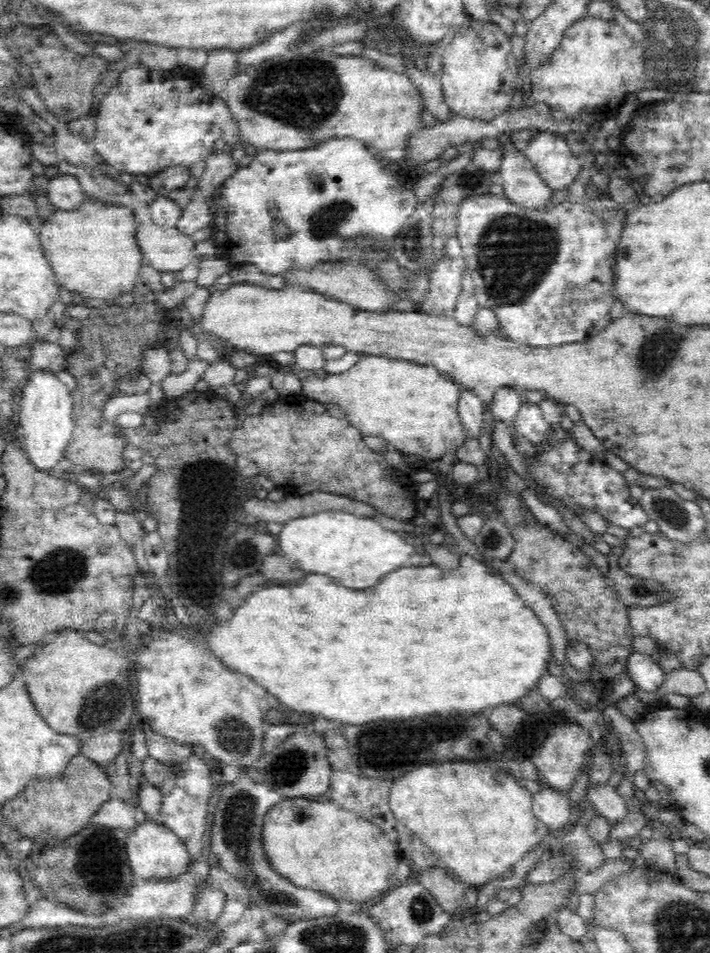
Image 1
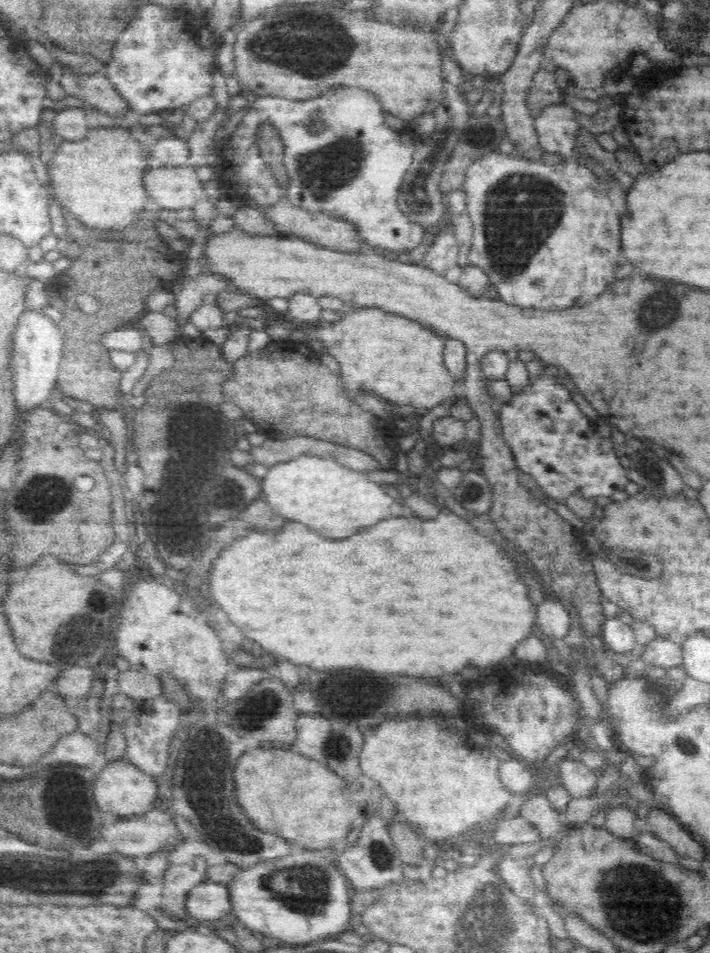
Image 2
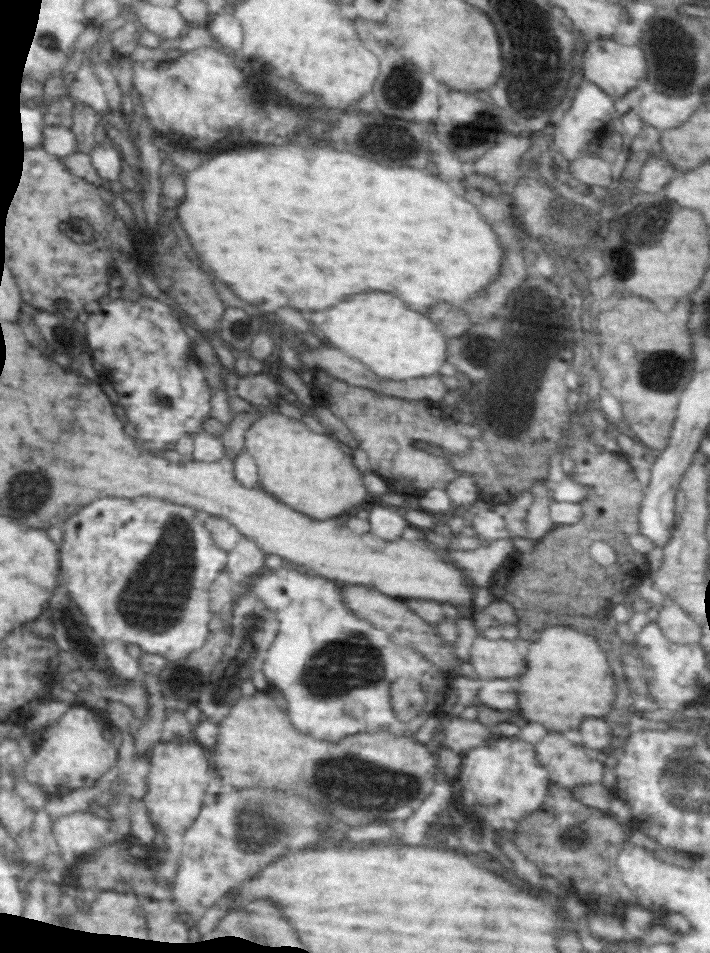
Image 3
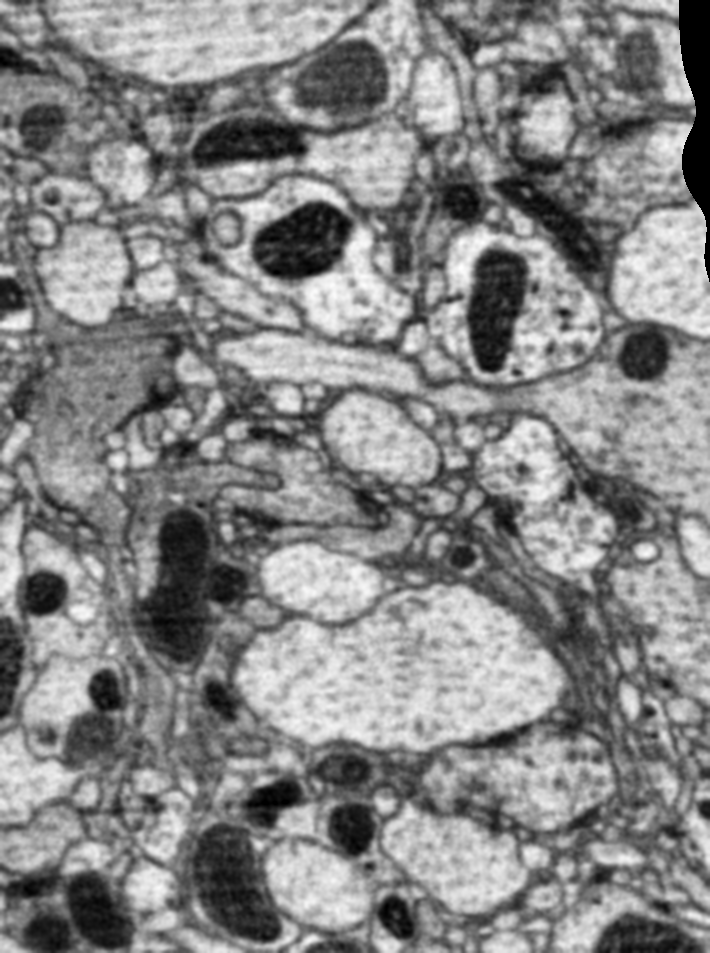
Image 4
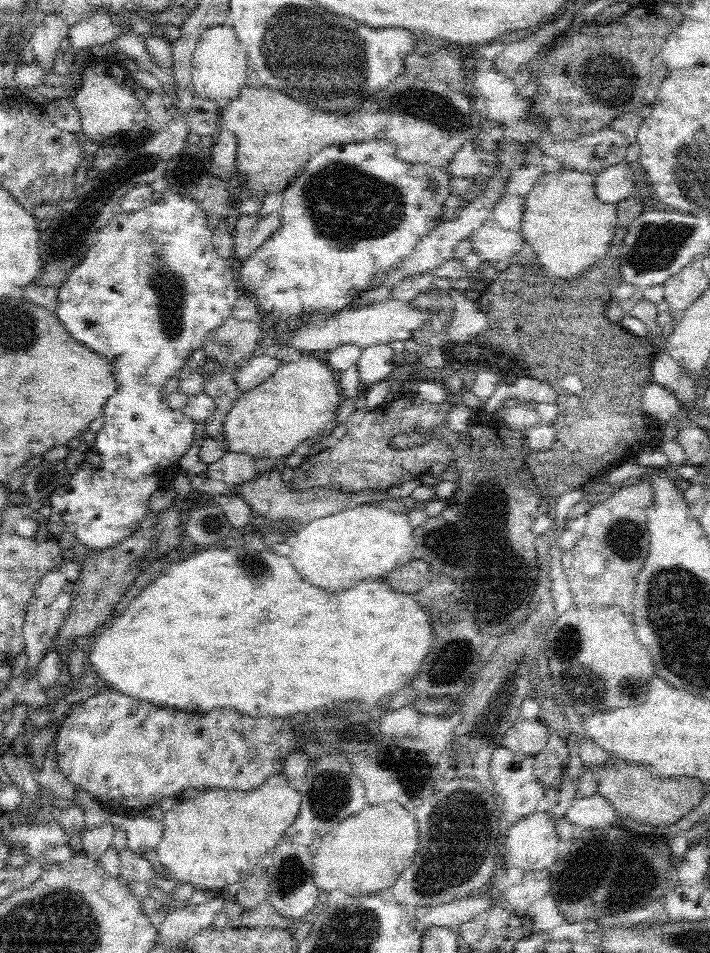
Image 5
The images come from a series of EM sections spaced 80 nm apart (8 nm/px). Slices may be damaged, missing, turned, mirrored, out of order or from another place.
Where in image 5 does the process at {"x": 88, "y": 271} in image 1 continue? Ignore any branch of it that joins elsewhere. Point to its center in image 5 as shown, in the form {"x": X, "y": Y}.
{"x": 569, "y": 228}

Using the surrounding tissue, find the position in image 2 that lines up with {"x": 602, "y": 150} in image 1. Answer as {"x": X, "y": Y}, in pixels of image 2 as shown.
{"x": 606, "y": 117}

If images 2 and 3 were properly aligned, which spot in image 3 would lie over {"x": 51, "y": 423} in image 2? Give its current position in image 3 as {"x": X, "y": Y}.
{"x": 652, "y": 438}

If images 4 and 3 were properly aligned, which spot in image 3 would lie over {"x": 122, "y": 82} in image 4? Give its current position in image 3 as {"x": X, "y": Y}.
{"x": 484, "y": 864}

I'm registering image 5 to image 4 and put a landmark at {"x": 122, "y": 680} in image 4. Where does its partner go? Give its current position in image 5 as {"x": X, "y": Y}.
{"x": 554, "y": 638}

